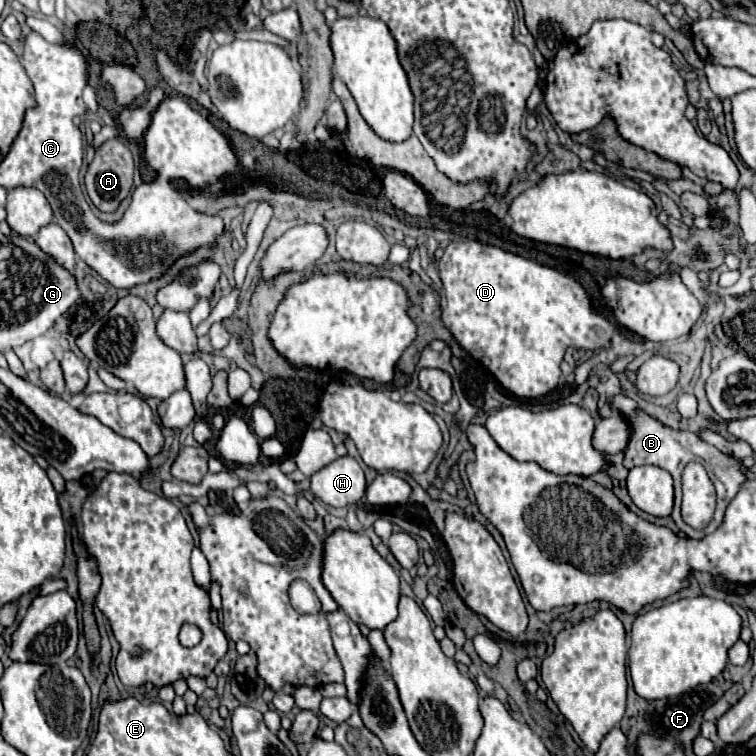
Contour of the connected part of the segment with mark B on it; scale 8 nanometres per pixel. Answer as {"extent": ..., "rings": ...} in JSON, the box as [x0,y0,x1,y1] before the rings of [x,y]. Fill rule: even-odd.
{"extent":[612,394,748,540],"rings":[[[616,394],[616,396],[612,398],[612,412],[620,414],[624,420],[626,420],[626,416],[642,416],[642,418],[632,426],[632,430],[630,430],[630,440],[628,440],[628,446],[626,446],[626,450],[624,450],[624,468],[626,468],[626,470],[632,470],[632,468],[636,468],[636,466],[654,464],[654,466],[660,466],[660,468],[668,470],[668,472],[672,474],[672,478],[674,478],[674,506],[671,517],[672,520],[676,522],[676,526],[678,526],[688,538],[694,538],[694,540],[702,540],[704,536],[712,534],[712,532],[722,524],[722,516],[724,516],[724,510],[726,510],[728,502],[736,496],[736,492],[738,492],[738,490],[742,488],[742,484],[748,480],[746,474],[744,474],[744,470],[742,470],[742,466],[740,466],[740,462],[738,462],[734,456],[722,454],[722,452],[716,450],[714,446],[706,444],[706,442],[704,442],[700,436],[696,436],[694,432],[688,432],[688,430],[674,430],[674,428],[662,424],[662,422],[656,420],[654,416],[646,414],[646,412],[636,404],[636,400],[632,400],[632,398],[624,396],[624,394]],[[688,462],[700,462],[700,464],[708,470],[708,474],[710,474],[710,478],[712,478],[712,482],[714,482],[714,486],[716,486],[716,494],[718,494],[718,506],[716,506],[714,518],[712,518],[712,522],[708,524],[708,528],[704,528],[702,532],[696,532],[696,530],[692,530],[688,524],[684,524],[684,520],[682,520],[681,516],[683,497],[682,470],[684,470],[684,466],[686,466]]]}

